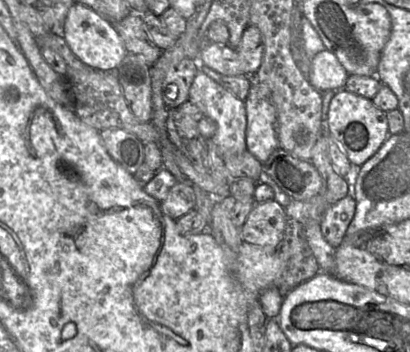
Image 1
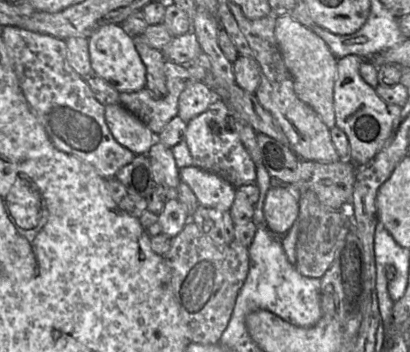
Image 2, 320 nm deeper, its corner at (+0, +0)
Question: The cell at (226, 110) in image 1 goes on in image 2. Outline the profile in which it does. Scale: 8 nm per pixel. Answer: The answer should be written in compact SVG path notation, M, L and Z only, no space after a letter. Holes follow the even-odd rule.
M216 99L206 111L187 123L185 141L196 167L213 172L235 188L255 183L256 166L233 130L231 110L222 99Z

